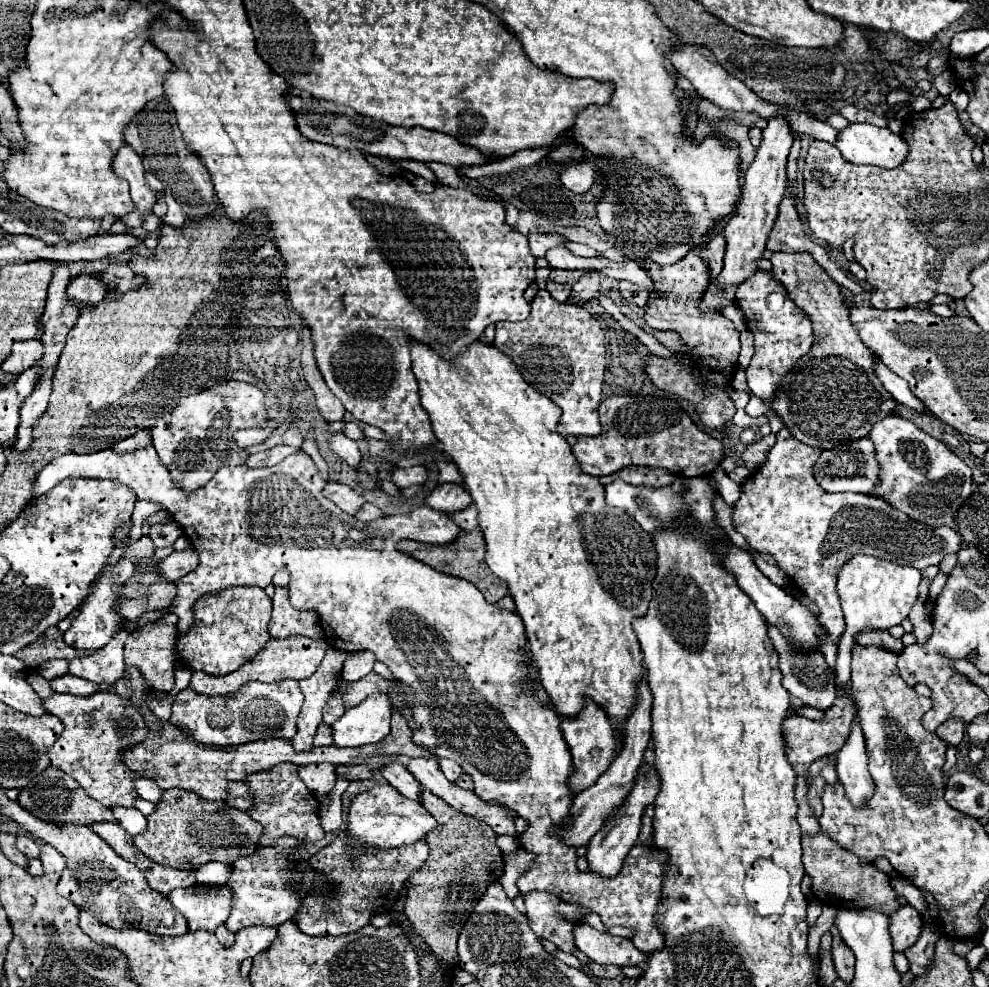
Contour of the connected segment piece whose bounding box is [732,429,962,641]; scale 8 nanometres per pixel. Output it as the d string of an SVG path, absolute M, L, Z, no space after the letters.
M788 429L776 433L776 445L760 471L750 475L742 485L742 497L734 507L734 529L746 539L750 549L768 553L792 583L816 603L820 625L834 641L844 633L844 615L836 593L840 567L854 555L864 553L898 565L926 569L962 549L960 537L950 527L928 527L890 507L886 501L866 493L824 493L814 477L812 467L820 449L796 441Z

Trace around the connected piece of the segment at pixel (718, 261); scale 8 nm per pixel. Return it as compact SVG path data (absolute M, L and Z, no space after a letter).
M718 233L710 239L710 243L706 245L706 249L700 253L700 259L706 263L710 277L716 277L722 271L722 257L726 251L726 241L724 237Z

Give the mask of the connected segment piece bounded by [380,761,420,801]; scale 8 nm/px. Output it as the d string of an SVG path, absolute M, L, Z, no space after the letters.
M388 761L388 763L384 763L384 765L380 767L380 773L382 773L382 777L384 777L394 789L398 789L404 797L418 801L418 797L420 797L420 783L414 779L414 775L412 775L402 763L398 763L398 761Z

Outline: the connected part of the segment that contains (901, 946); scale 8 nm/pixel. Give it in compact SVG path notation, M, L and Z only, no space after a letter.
M912 905L900 907L894 915L890 915L890 935L894 951L906 951L908 947L912 947L920 931L922 931L922 919Z

